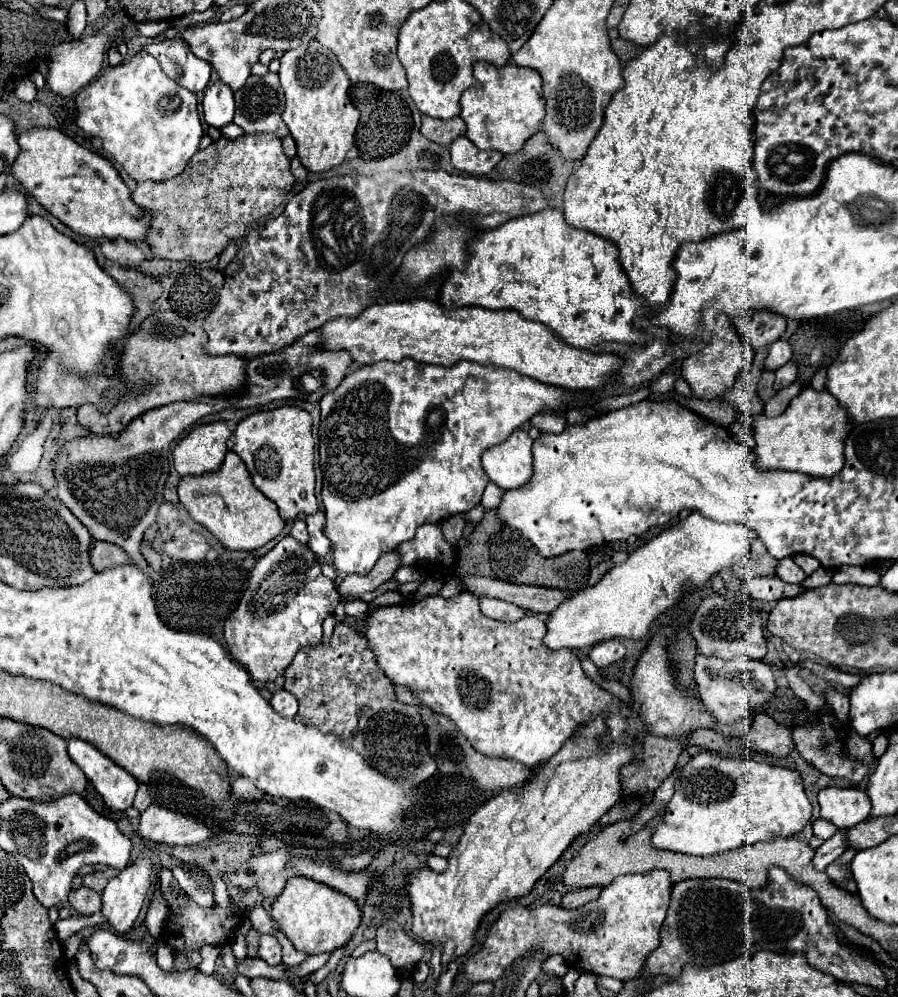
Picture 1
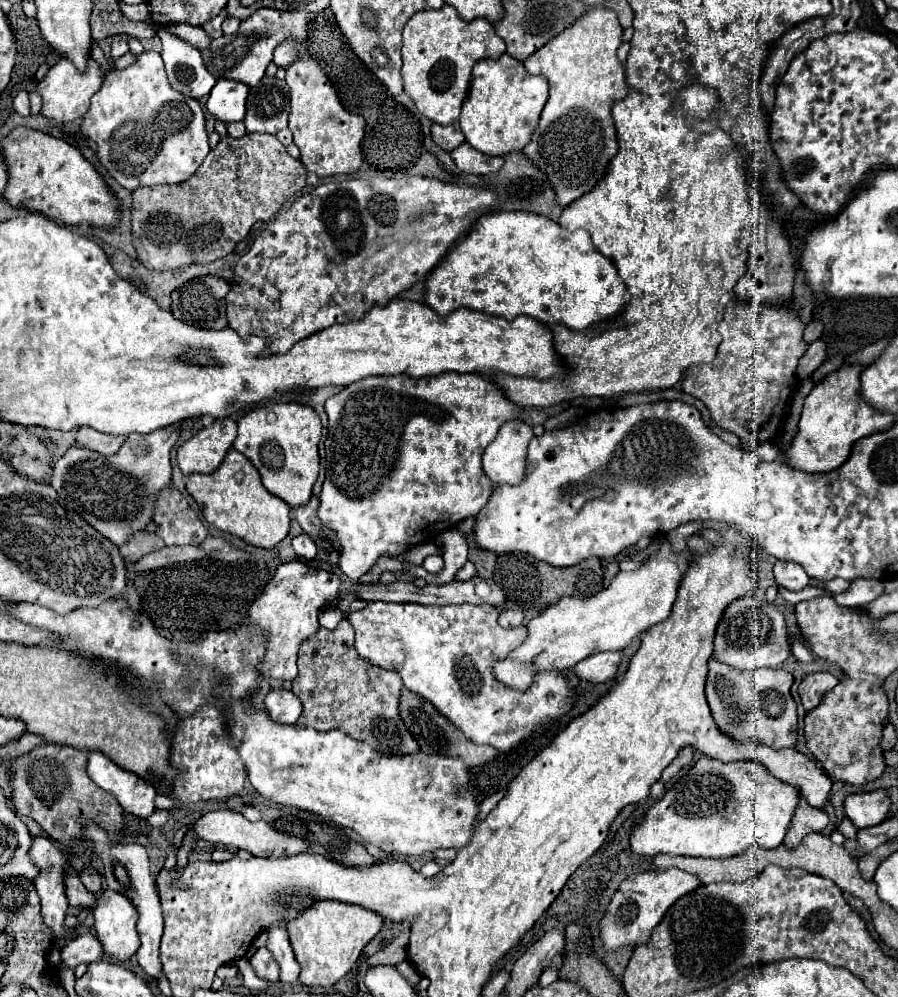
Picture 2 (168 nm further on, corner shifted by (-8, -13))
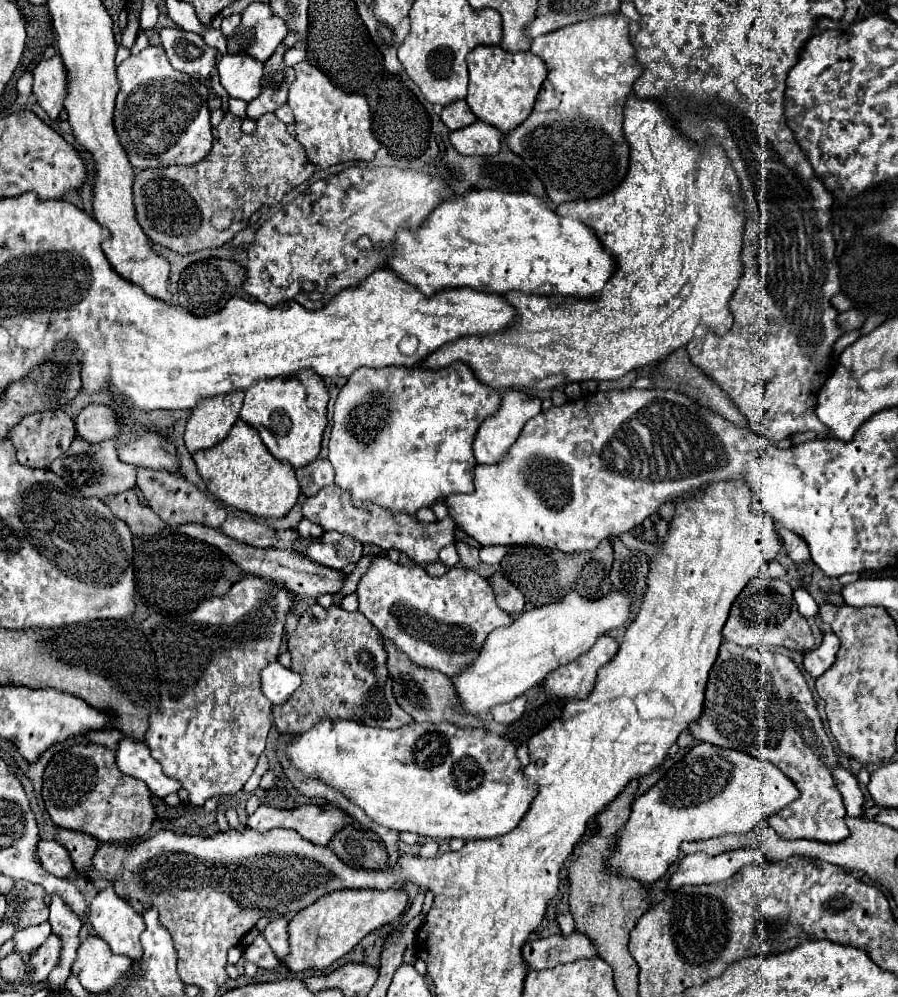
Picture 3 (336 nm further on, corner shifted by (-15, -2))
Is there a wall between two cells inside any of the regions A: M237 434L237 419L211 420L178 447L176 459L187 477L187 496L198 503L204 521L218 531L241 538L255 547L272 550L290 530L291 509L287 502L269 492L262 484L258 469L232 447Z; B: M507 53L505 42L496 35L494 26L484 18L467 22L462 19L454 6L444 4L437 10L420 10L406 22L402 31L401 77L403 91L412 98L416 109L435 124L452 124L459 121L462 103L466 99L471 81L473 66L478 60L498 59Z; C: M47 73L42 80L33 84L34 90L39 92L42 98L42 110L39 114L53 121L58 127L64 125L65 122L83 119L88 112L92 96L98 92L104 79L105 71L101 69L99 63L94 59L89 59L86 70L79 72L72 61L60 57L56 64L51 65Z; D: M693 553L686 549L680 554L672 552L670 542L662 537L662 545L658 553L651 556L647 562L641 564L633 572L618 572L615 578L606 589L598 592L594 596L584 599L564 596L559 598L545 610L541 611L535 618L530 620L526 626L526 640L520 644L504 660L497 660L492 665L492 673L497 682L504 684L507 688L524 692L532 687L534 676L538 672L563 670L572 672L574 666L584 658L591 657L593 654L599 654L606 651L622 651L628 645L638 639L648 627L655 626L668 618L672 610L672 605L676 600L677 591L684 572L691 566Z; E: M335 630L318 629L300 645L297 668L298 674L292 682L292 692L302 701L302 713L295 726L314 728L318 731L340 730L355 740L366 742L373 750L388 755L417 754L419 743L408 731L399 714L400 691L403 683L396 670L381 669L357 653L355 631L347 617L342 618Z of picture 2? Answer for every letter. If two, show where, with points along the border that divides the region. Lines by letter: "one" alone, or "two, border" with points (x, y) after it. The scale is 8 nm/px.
A: two, border (231, 446), (225, 453), (220, 465), (211, 472), (190, 473), (186, 476)
B: one
C: one
D: one
E: one

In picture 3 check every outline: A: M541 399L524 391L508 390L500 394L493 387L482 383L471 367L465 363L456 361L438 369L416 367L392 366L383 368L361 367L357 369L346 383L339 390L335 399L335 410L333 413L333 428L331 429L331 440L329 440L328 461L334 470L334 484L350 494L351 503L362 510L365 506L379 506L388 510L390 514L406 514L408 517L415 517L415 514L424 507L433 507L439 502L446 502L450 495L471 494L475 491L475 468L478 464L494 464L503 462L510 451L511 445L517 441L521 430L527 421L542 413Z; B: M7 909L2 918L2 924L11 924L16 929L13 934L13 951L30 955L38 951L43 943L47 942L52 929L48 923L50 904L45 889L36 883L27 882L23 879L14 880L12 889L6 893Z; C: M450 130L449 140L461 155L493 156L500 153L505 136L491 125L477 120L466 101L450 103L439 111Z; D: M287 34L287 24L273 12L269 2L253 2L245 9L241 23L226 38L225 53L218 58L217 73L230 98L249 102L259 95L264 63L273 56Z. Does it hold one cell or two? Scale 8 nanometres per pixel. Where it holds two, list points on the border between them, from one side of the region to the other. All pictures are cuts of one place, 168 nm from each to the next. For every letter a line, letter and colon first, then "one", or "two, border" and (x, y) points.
A: two, border (502, 394), (500, 406), (478, 427), (472, 440), (472, 452), (477, 464)
B: two, border (47, 922), (26, 926), (16, 931)
C: two, border (478, 120), (464, 126), (450, 132)
D: two, border (225, 53), (247, 55), (263, 64)

